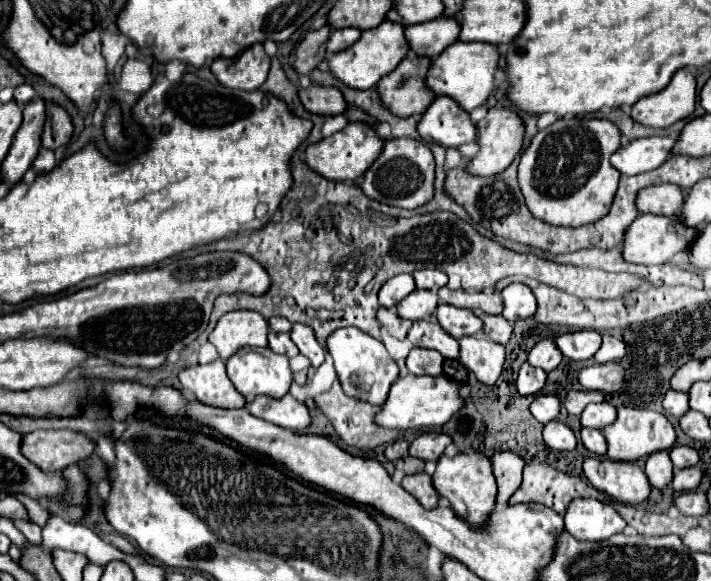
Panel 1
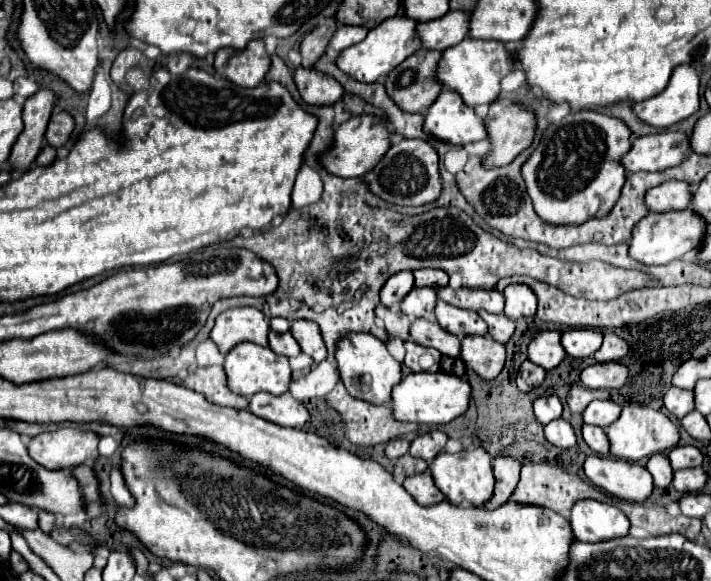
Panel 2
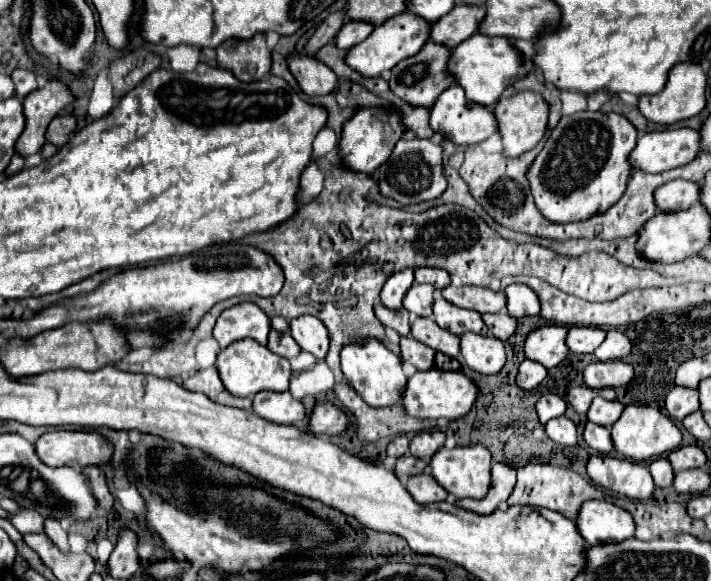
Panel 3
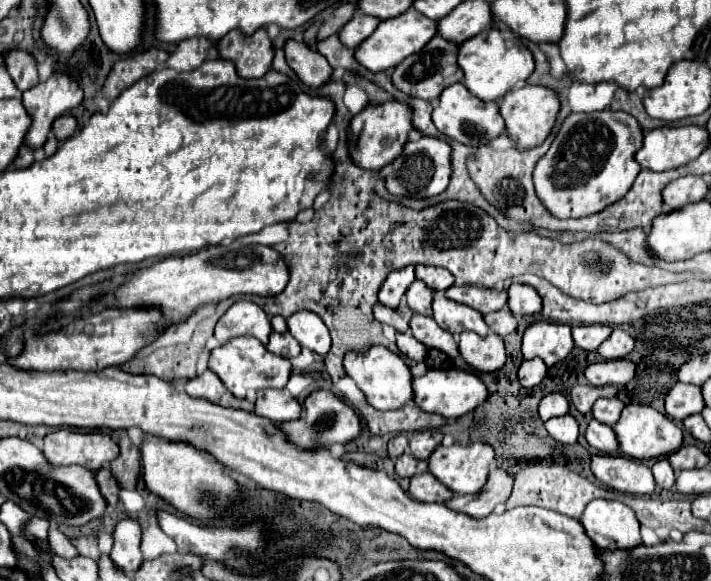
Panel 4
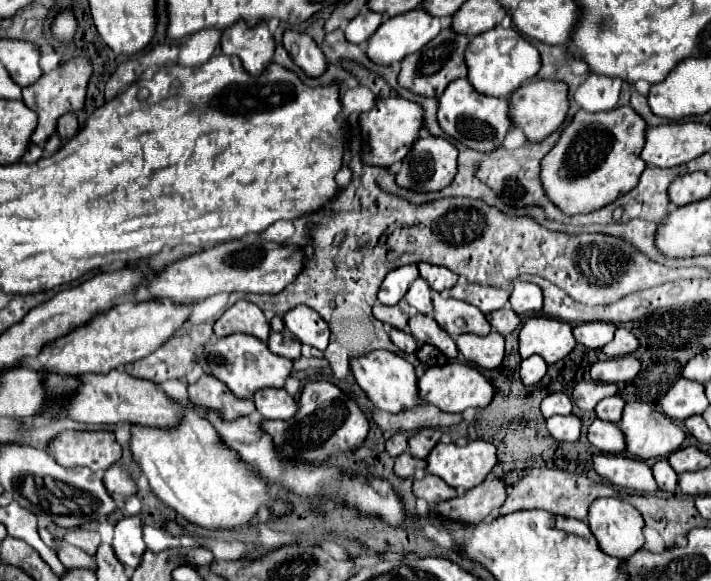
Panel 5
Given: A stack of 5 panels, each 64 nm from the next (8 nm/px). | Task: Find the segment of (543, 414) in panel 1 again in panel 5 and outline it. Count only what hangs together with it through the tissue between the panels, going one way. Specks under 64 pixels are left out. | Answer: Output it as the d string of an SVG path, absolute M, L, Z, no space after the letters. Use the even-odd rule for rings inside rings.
M564 392L550 394L542 400L542 414L544 418L550 418L554 414L572 414L572 400Z

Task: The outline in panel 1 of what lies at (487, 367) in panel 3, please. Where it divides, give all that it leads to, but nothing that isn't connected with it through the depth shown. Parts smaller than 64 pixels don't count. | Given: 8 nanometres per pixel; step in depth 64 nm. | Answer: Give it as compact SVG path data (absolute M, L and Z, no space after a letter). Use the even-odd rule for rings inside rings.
M466 336L466 338L460 338L460 362L466 366L466 370L474 372L476 378L482 382L482 384L494 384L504 368L504 346L502 344L496 344L496 342L490 342L482 336Z

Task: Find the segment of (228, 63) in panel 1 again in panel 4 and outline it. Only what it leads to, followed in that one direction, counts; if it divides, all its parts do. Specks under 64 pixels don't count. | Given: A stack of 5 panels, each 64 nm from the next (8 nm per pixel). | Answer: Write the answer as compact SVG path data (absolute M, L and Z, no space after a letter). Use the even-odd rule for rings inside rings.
M264 28L250 36L240 34L240 30L232 30L218 40L218 52L220 58L234 60L236 70L244 74L244 78L262 78L272 66L274 58L272 40Z

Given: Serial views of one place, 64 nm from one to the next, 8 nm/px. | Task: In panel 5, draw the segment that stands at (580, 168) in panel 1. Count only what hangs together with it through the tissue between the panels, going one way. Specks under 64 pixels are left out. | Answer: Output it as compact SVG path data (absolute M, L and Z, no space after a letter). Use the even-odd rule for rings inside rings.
M630 106L614 108L608 112L586 112L586 110L576 112L574 120L568 124L556 146L544 156L542 162L540 178L544 182L544 188L548 190L548 198L552 198L552 202L556 202L560 210L566 210L566 214L588 214L624 196L628 190L636 188L640 174L646 168L646 164L640 160L644 138L646 138L646 122Z

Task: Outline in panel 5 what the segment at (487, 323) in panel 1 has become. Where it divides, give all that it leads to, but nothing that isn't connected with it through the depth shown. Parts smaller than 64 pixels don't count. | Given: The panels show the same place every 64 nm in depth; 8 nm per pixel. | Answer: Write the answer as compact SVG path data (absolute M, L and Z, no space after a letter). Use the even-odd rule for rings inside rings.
M504 306L504 308L496 310L496 312L486 314L486 320L490 322L490 326L496 332L500 332L504 336L510 334L510 332L514 332L518 328L518 324L520 324L520 316L510 306Z

